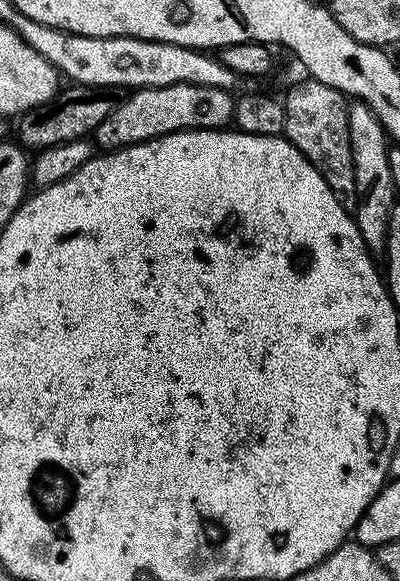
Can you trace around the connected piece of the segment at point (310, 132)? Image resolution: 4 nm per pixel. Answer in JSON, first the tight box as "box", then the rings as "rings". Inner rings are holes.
{"box":[285,77,352,197],"rings":[[[306,77],[287,95],[285,138],[303,157],[328,181],[328,185],[342,197],[351,190],[352,172],[350,170],[350,142],[348,141],[347,96],[320,81]]]}

